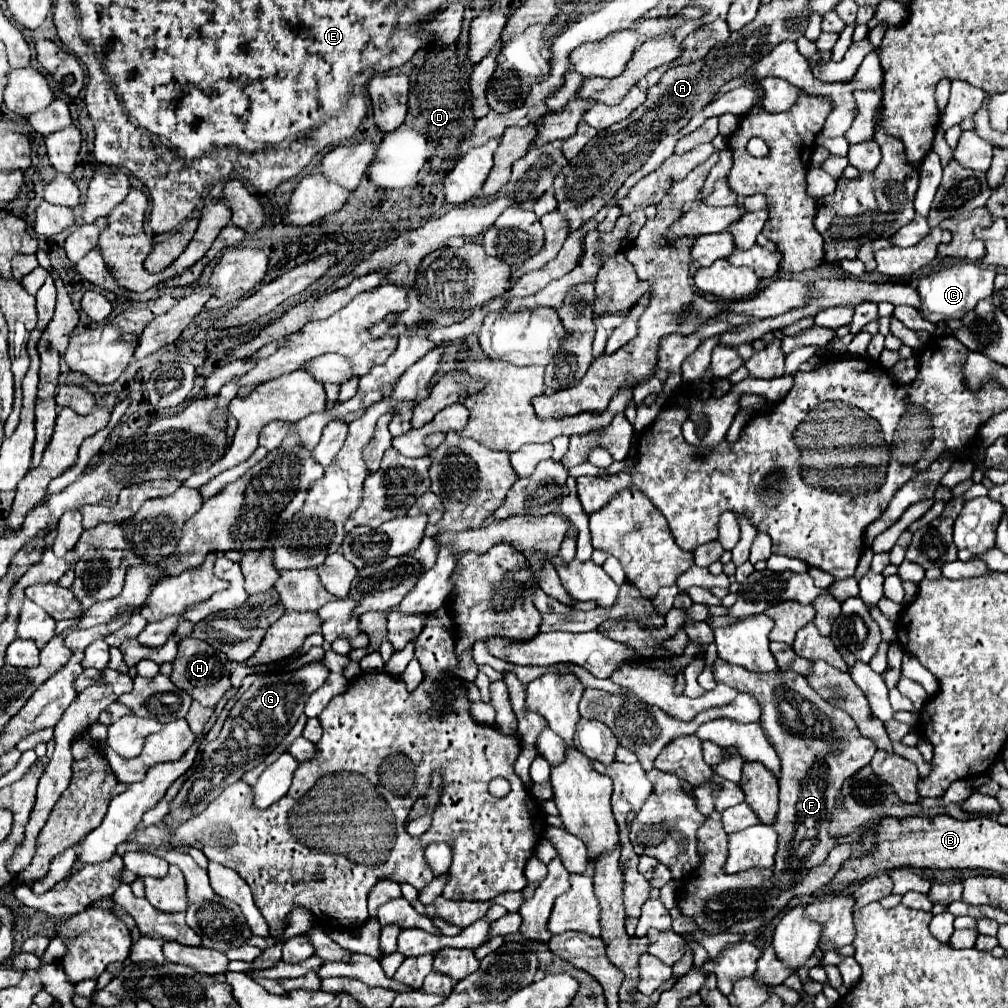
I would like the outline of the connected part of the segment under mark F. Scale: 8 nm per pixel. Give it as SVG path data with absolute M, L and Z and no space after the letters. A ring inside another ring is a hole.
M719 658L713 666L713 674L717 682L733 686L737 692L747 692L759 702L761 728L781 760L779 812L773 822L773 828L779 834L779 850L773 872L777 886L787 886L811 866L825 862L829 850L837 844L837 838L829 834L829 824L835 806L843 802L841 788L855 772L871 762L877 746L861 736L845 710L825 702L801 674L753 674L741 666L721 662ZM823 726L827 726L829 732ZM811 766L813 774L807 774Z

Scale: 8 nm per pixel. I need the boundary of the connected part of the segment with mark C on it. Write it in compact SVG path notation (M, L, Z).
M959 262L955 266L949 266L945 270L919 278L919 284L917 284L917 292L921 298L919 314L933 324L947 322L947 320L961 320L969 310L977 306L979 300L991 296L995 274L997 272L993 268L985 268L975 262Z

